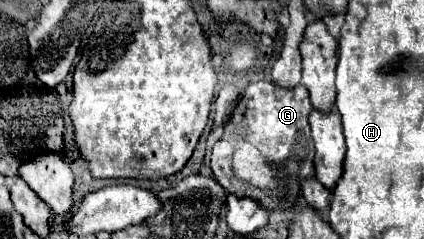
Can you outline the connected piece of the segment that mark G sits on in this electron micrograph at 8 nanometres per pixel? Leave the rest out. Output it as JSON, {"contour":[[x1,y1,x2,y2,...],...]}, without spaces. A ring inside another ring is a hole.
{"contour":[[274,84,248,88,232,112,230,122,224,126,222,140,214,144,210,162,214,178,238,198,250,196,270,210,290,210,300,198,298,184,288,184,288,190,284,190,280,198,272,198,270,192,280,186,278,176,286,176,282,170,286,170,294,180,312,176,314,142,308,126,308,116,312,110,314,108,310,104,308,92,302,84,292,90,284,90],[276,158,282,160,276,168,272,168,272,162,276,162]]}

